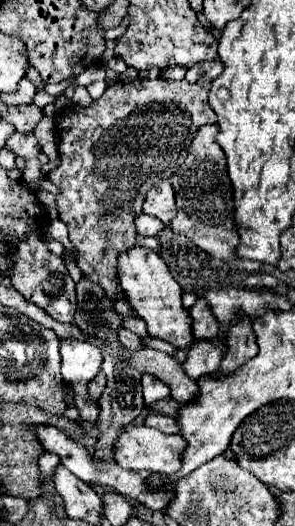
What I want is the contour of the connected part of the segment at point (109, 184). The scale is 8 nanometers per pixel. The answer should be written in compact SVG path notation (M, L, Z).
M162 77L152 81L136 79L130 83L116 81L88 107L70 105L56 115L58 167L48 173L48 179L60 189L56 195L56 209L60 213L60 221L68 225L70 241L76 249L76 265L90 281L98 283L114 303L126 301L126 293L122 293L122 287L118 285L118 253L136 245L138 231L134 217L142 213L146 191L158 179L170 177L172 171L184 163L188 147L202 125L216 123L216 113L208 105L208 89L208 77L202 77L202 81L194 85L184 79L166 81Z

